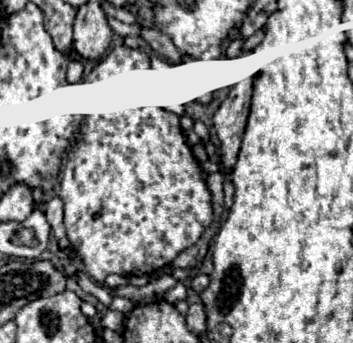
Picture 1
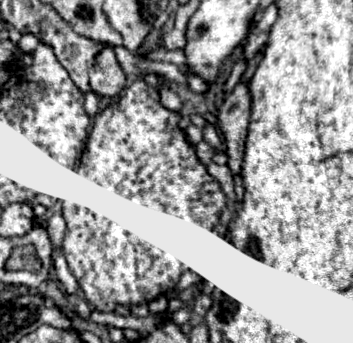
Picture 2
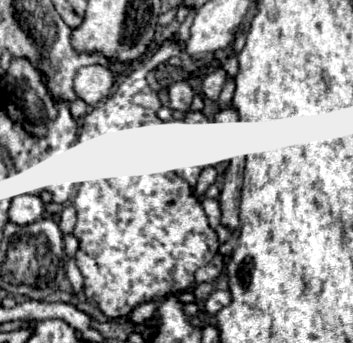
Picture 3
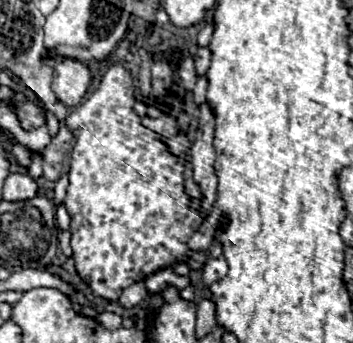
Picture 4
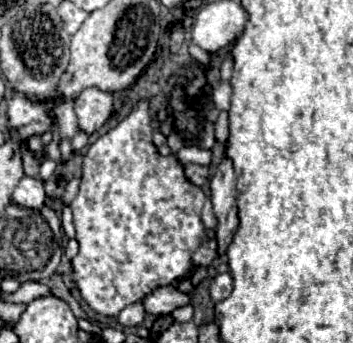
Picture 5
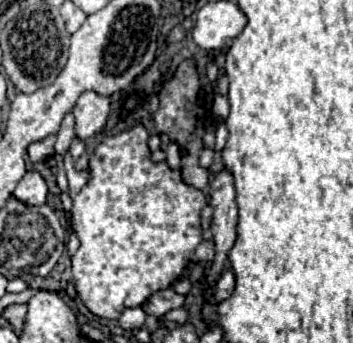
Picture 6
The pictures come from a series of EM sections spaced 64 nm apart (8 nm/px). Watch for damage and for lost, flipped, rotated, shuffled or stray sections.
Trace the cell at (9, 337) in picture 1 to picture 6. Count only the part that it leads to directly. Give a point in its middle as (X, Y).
(6, 342)

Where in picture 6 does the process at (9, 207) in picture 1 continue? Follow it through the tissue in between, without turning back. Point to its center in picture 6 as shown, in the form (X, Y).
(32, 190)

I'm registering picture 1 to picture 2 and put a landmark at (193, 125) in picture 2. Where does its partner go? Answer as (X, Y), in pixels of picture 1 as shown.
(189, 127)

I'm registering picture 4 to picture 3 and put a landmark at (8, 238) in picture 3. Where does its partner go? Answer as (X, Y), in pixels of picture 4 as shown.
(1, 219)

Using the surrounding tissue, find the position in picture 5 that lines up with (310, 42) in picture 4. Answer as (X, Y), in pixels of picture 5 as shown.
(336, 74)

